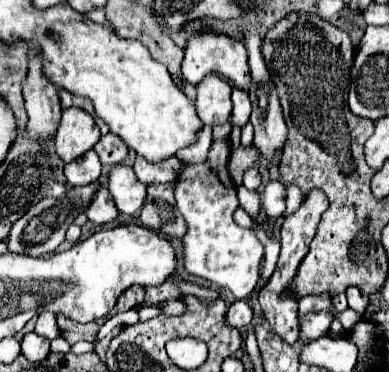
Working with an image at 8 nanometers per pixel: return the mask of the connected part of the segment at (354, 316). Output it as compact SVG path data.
M347 309L347 311L343 311L343 313L339 313L337 315L337 319L343 323L343 327L349 331L359 319L361 319L361 315L357 313L357 311L353 311L353 309Z

